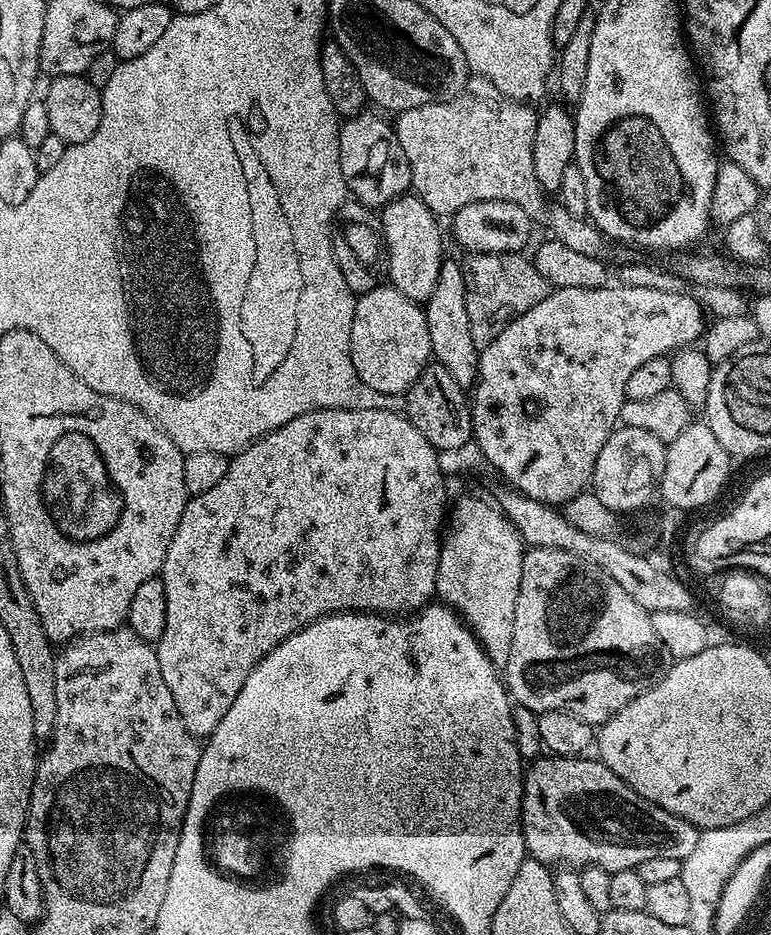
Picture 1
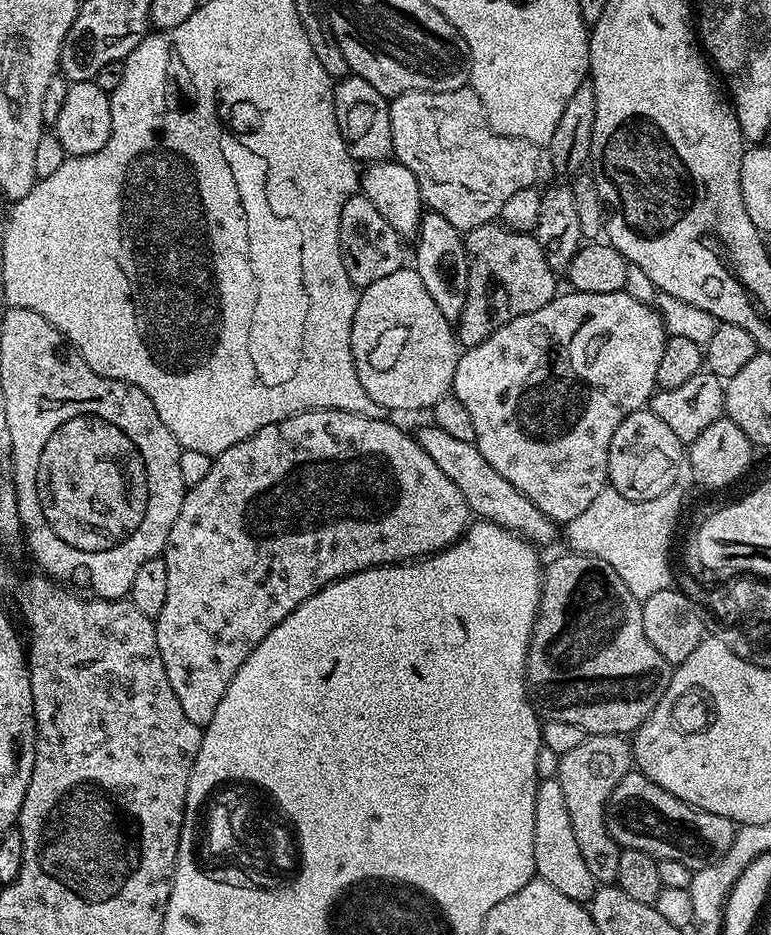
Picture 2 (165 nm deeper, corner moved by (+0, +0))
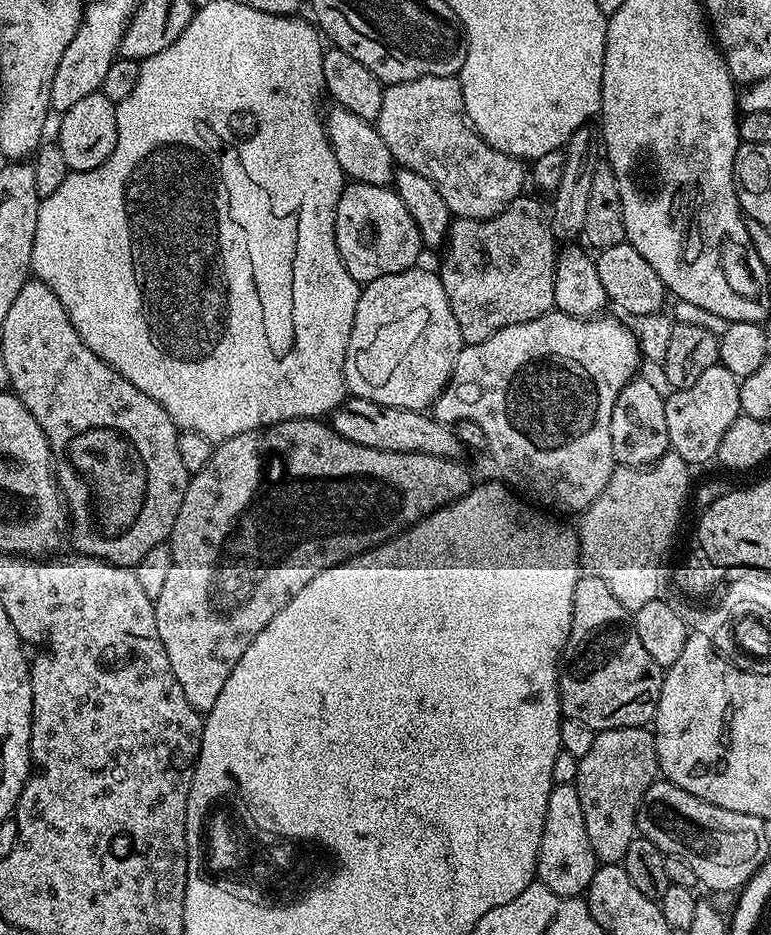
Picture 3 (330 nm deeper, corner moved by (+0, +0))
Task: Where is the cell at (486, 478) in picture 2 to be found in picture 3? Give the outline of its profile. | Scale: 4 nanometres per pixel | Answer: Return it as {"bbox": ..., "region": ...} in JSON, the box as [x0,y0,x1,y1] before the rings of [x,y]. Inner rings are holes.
{"bbox":[330,395,462,460],"region":[[[349,395],[330,413],[332,429],[358,446],[370,446],[387,452],[430,454],[434,458],[455,460],[462,452],[455,431],[449,425],[439,424],[427,411],[402,410],[398,406],[382,406],[361,396]]]}

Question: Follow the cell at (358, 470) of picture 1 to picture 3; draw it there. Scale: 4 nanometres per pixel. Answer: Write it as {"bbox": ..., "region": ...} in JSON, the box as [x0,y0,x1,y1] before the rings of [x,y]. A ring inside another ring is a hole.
{"bbox":[156,418,474,714],"region":[[[320,418],[306,420],[283,420],[281,424],[272,424],[269,428],[255,428],[246,434],[238,434],[229,440],[219,441],[213,447],[210,462],[202,466],[202,470],[191,473],[186,494],[182,498],[182,507],[178,509],[178,518],[174,518],[174,530],[166,543],[172,552],[170,570],[166,574],[166,583],[162,585],[162,594],[156,599],[156,621],[158,622],[158,638],[162,646],[166,646],[166,658],[170,658],[170,670],[174,670],[174,678],[178,678],[178,686],[182,686],[182,694],[186,694],[186,702],[194,706],[194,710],[207,714],[218,702],[218,694],[222,694],[222,686],[226,686],[226,678],[230,678],[230,670],[238,666],[238,658],[246,654],[246,646],[274,622],[274,614],[278,614],[292,601],[294,594],[302,590],[302,586],[310,586],[322,570],[330,566],[344,564],[369,552],[370,549],[385,540],[409,529],[432,512],[460,500],[474,487],[474,479],[460,465],[459,459],[447,460],[434,458],[430,454],[414,454],[413,452],[387,452],[374,450],[370,446],[358,446],[358,442],[350,442],[342,438],[332,429],[331,423]]]}

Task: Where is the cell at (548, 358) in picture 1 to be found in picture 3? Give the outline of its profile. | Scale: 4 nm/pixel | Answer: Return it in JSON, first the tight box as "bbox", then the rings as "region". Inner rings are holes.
{"bbox":[430,310,642,514],"region":[[[553,310],[530,322],[518,322],[514,326],[506,326],[490,338],[486,338],[486,342],[465,344],[458,354],[458,362],[454,366],[450,382],[432,403],[430,409],[431,416],[439,424],[452,426],[457,420],[478,422],[478,426],[482,426],[482,434],[486,434],[487,455],[492,455],[492,460],[496,463],[497,470],[500,471],[499,479],[505,485],[515,489],[517,493],[523,494],[529,501],[535,502],[541,509],[551,510],[556,514],[564,514],[560,512],[583,514],[592,505],[594,498],[598,498],[598,494],[606,490],[606,482],[610,482],[612,469],[617,467],[616,455],[610,438],[610,418],[614,414],[614,402],[618,402],[618,394],[622,394],[624,387],[637,375],[636,367],[642,364],[642,357],[637,333],[631,327],[628,329],[620,320],[604,319],[579,320],[577,316],[568,316],[564,312]]]}

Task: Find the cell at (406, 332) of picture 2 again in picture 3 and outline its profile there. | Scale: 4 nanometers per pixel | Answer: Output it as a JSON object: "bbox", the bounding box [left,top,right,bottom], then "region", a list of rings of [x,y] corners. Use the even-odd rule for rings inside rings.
{"bbox":[344,266,464,412],"region":[[[417,266],[402,270],[398,274],[386,274],[382,278],[361,287],[358,310],[354,310],[354,326],[350,330],[350,342],[344,359],[344,382],[347,391],[353,396],[361,396],[370,402],[378,402],[382,406],[398,406],[402,410],[414,410],[415,412],[431,409],[432,403],[442,394],[442,390],[450,382],[452,371],[458,362],[458,354],[464,345],[464,339],[458,330],[458,322],[454,322],[454,310],[450,310],[446,290],[435,271],[427,272],[423,266]]]}

